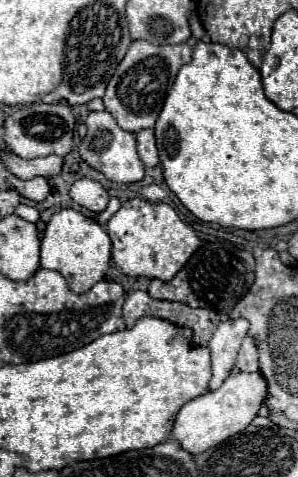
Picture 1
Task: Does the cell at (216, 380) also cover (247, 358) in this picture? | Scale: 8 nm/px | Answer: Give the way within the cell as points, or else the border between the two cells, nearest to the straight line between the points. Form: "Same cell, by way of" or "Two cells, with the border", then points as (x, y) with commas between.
Two cells, with the border (235, 368), (237, 354), (239, 353), (242, 341), (245, 339), (245, 336), (248, 335)

